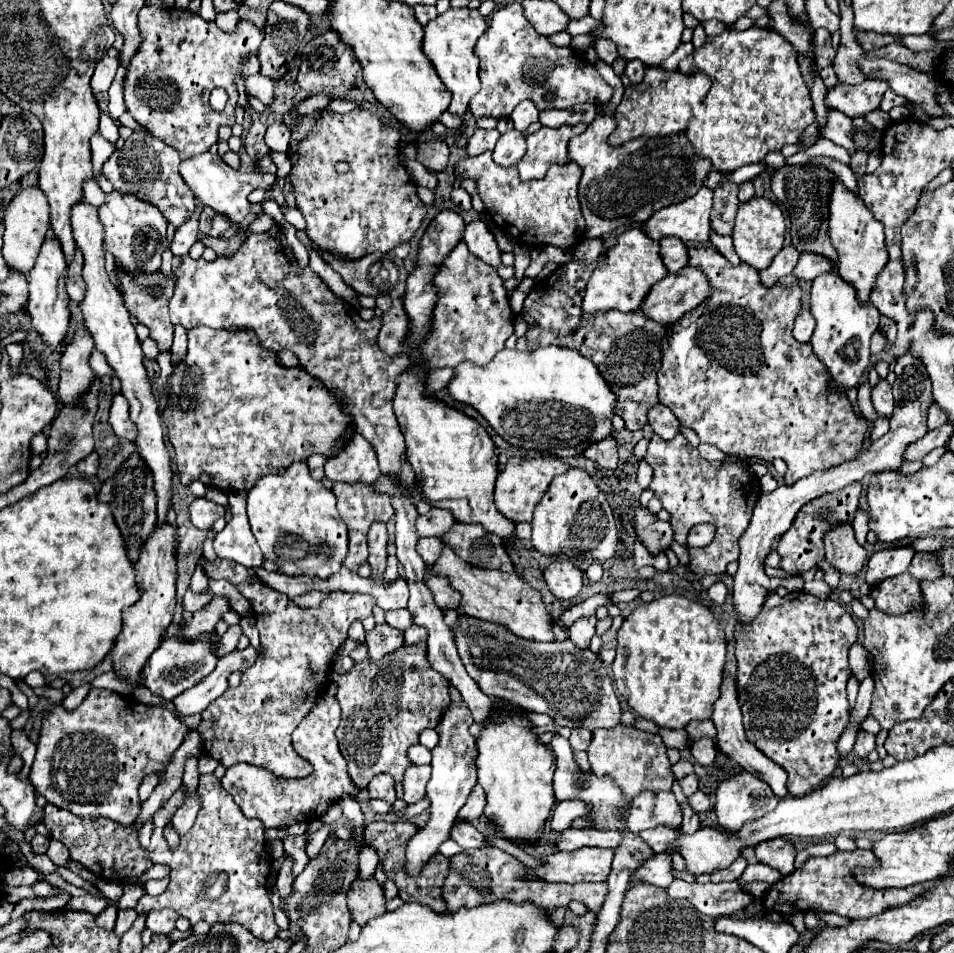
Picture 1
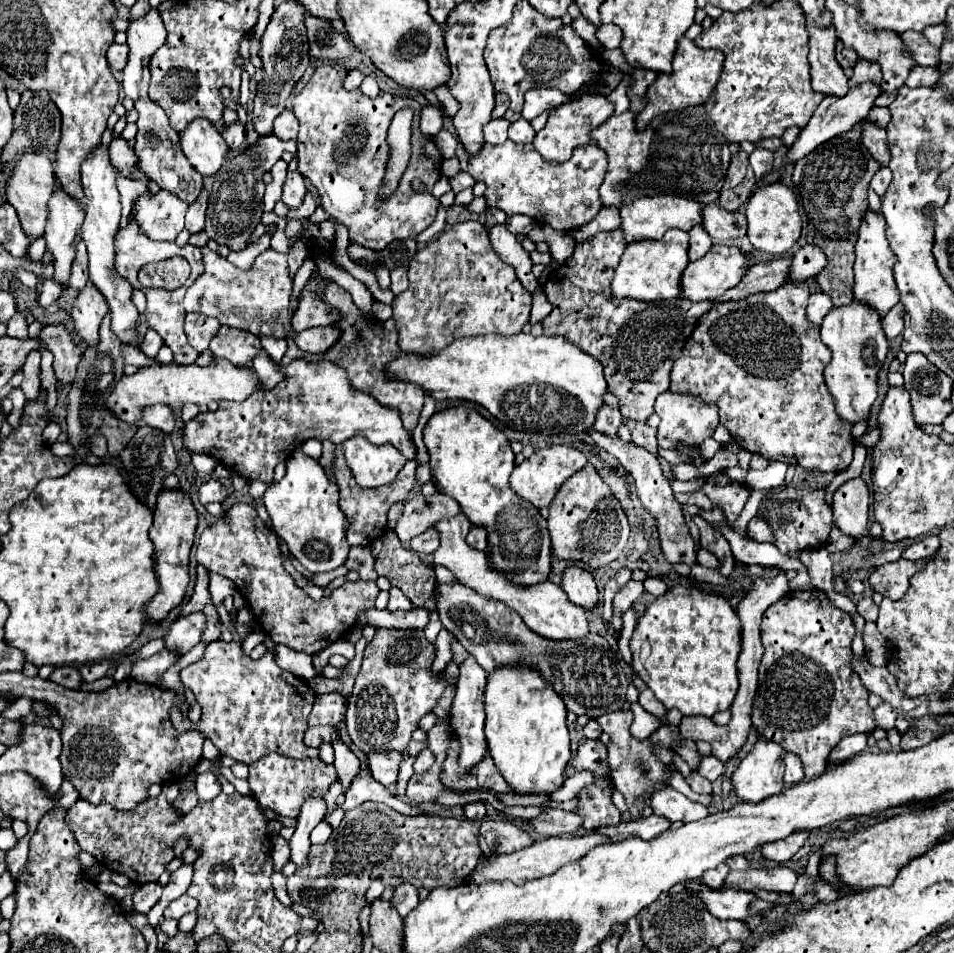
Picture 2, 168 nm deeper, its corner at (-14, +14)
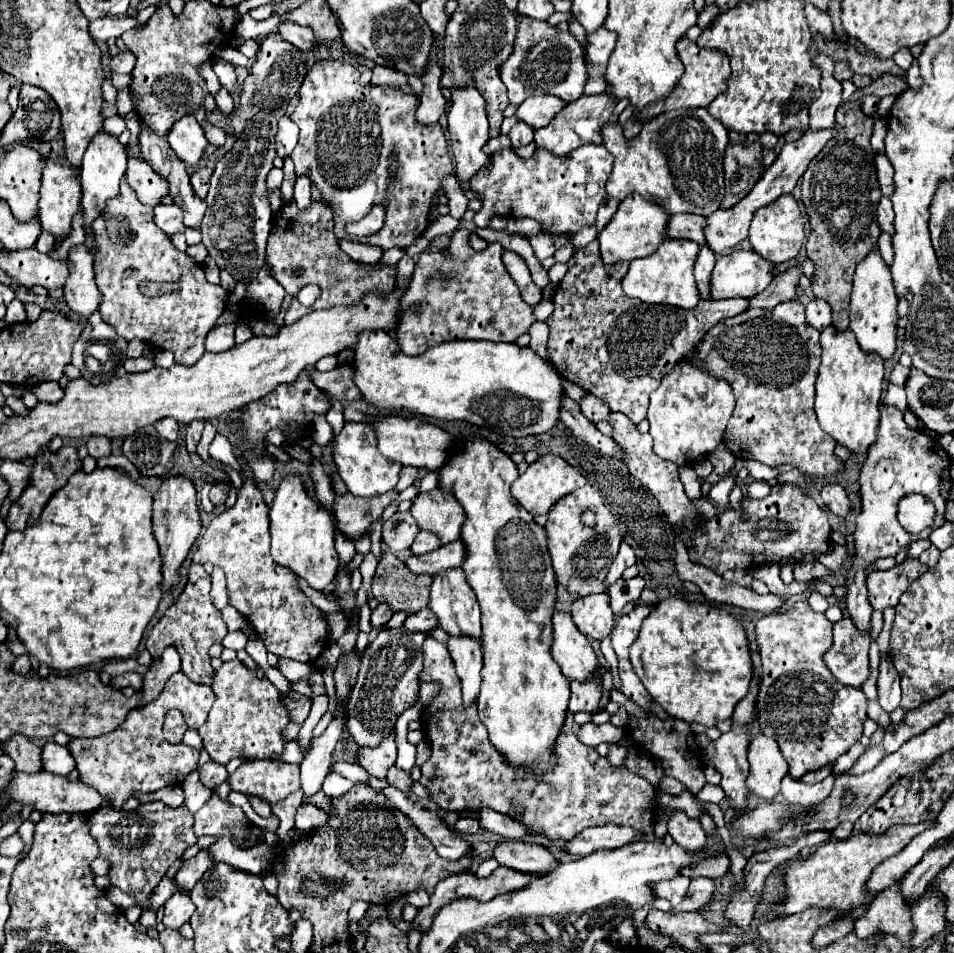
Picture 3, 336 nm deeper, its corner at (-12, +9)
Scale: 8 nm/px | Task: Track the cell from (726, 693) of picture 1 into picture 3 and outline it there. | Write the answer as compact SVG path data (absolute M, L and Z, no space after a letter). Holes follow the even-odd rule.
M786 775L786 777L782 779L782 795L786 797L788 803L812 805L812 803L824 801L824 799L830 795L832 785L834 785L834 775L830 775L830 777L826 777L824 781L814 783L814 785L802 783L802 781L792 779L790 775Z

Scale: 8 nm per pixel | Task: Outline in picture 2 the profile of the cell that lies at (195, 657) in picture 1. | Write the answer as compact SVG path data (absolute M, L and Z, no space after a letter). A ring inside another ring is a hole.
M162 650L146 660L138 660L132 666L132 678L136 678L138 682L144 682L144 684L154 684L162 676L162 672L166 672L178 658L180 658L178 654Z

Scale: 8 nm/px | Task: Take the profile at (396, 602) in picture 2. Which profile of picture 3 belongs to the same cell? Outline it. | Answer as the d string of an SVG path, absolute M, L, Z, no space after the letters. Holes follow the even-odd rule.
M380 603L374 611L372 611L372 617L370 617L370 621L372 621L372 625L384 625L390 617L392 617L392 609L386 605L386 603Z

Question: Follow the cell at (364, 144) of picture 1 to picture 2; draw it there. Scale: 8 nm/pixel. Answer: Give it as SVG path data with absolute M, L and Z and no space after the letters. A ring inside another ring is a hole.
M318 66L304 90L294 96L292 110L300 122L296 152L298 170L302 176L308 176L312 186L318 190L322 208L348 228L350 242L380 252L392 240L416 238L432 224L440 200L430 194L430 188L440 178L444 158L434 138L424 136L418 128L418 110L422 106L416 100L400 98L384 90L376 98L368 98L360 92L360 88L346 90L346 76L348 70L344 66ZM406 106L416 110L412 120L412 160L396 194L390 200L378 200L378 190L382 186L388 162L388 126L394 114ZM414 178L420 178L428 190L414 194L410 188Z

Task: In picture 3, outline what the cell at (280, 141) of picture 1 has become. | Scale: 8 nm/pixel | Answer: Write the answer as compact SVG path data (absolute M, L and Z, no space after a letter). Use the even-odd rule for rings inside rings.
M282 115L278 123L278 133L276 133L276 151L280 157L288 157L298 143L298 127L296 123L288 117Z

